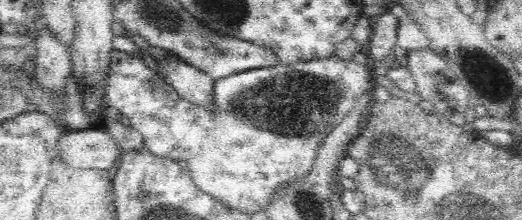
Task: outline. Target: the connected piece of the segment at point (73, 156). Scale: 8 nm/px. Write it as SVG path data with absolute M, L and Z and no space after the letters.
M106 130L64 131L58 151L66 164L74 168L98 168L115 171L124 151Z

